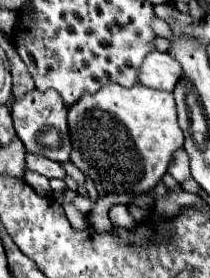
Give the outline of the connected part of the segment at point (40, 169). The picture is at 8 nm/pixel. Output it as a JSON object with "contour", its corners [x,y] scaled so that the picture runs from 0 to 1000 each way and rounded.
{"contour":[[[129,550],[129,601],[138,601],[148,615],[176,615],[176,622],[214,629],[224,644],[252,644],[252,637],[300,644],[300,637],[319,629],[310,608],[300,608],[281,586],[243,579],[243,572],[224,572],[224,565],[167,565],[167,550]]]}

